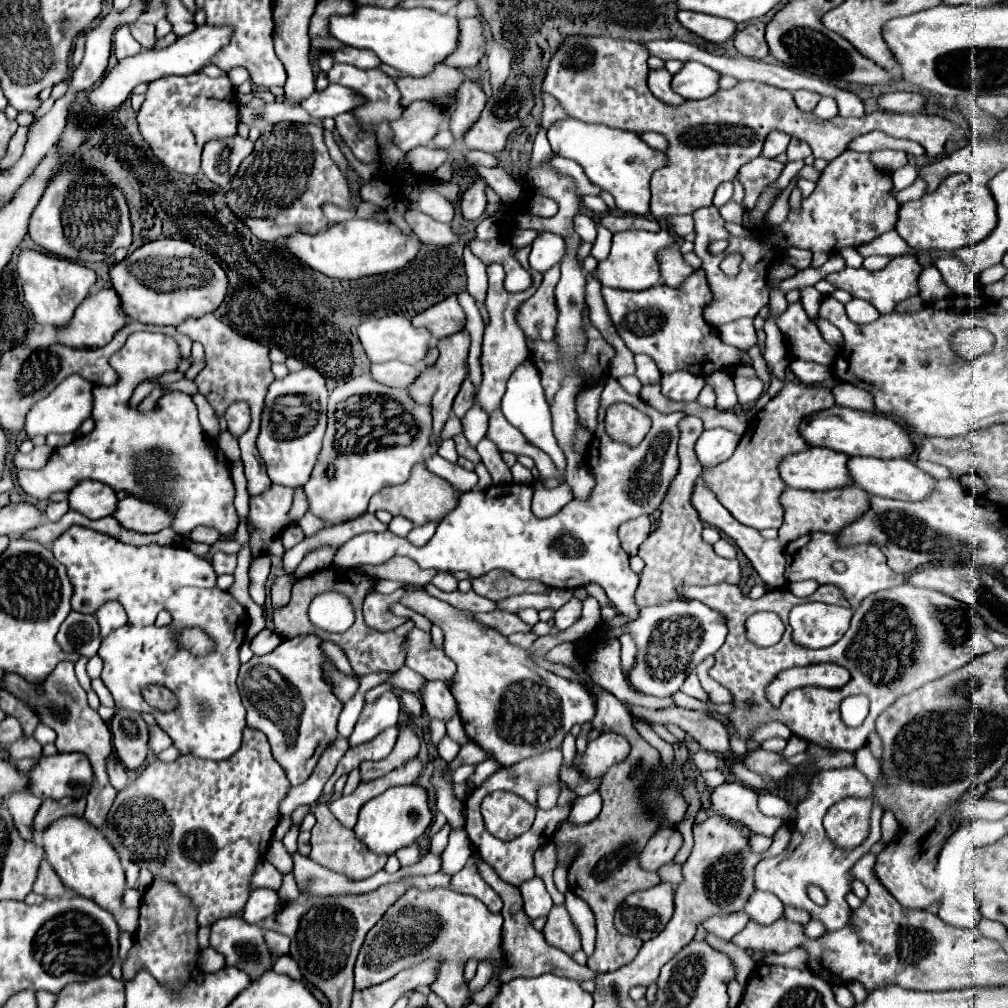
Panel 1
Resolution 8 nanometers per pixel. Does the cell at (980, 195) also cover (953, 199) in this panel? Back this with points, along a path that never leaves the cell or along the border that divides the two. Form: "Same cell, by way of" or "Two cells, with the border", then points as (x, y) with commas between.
Same cell, by way of (969, 204)

